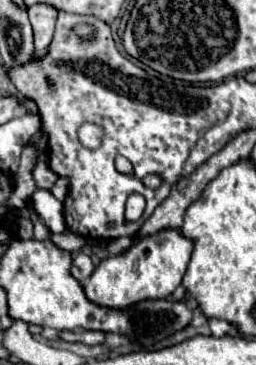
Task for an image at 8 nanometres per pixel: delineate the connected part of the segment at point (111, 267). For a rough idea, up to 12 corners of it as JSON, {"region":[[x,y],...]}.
{"region":[[163,228],[103,258],[85,294],[107,308],[167,298],[195,240]]}

